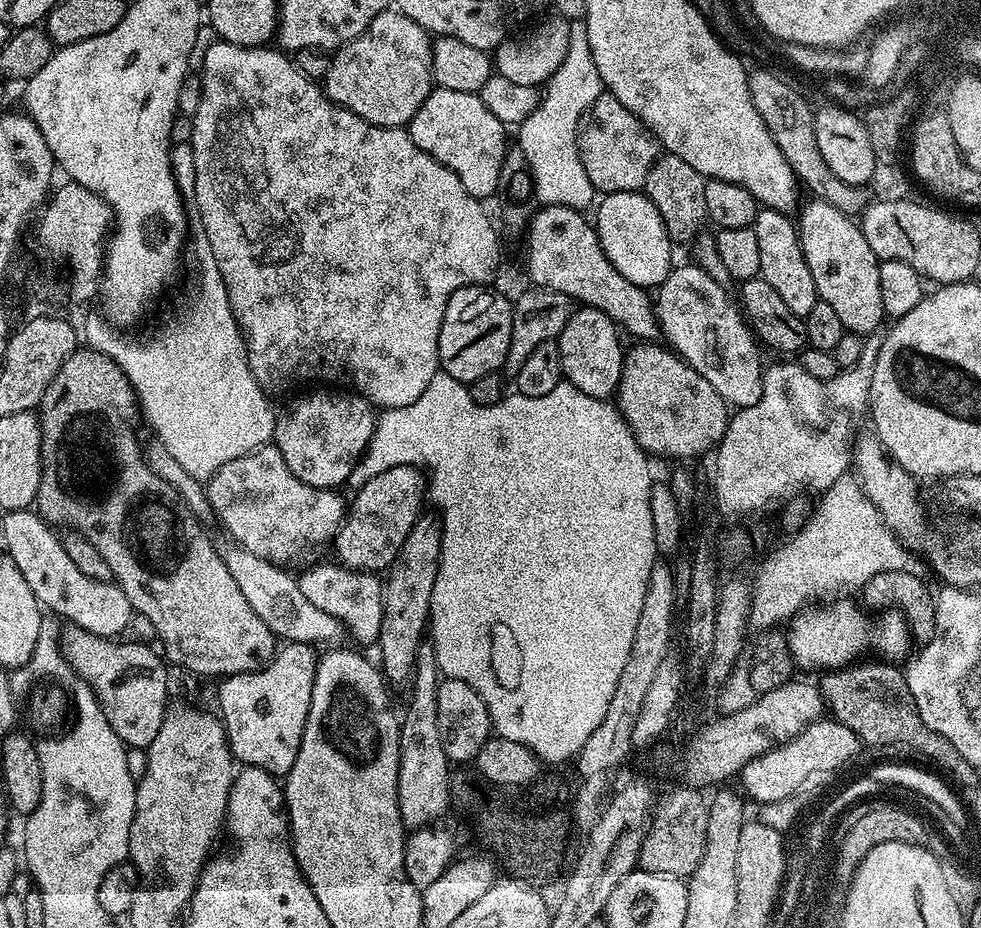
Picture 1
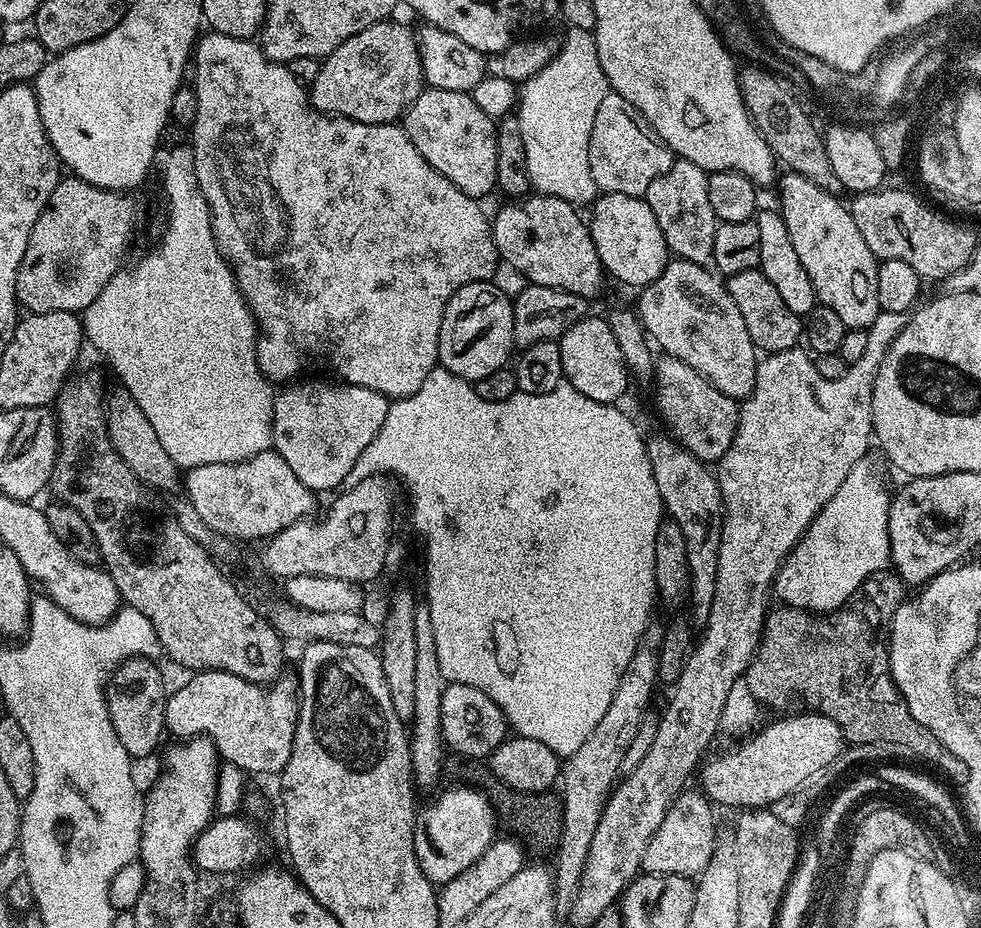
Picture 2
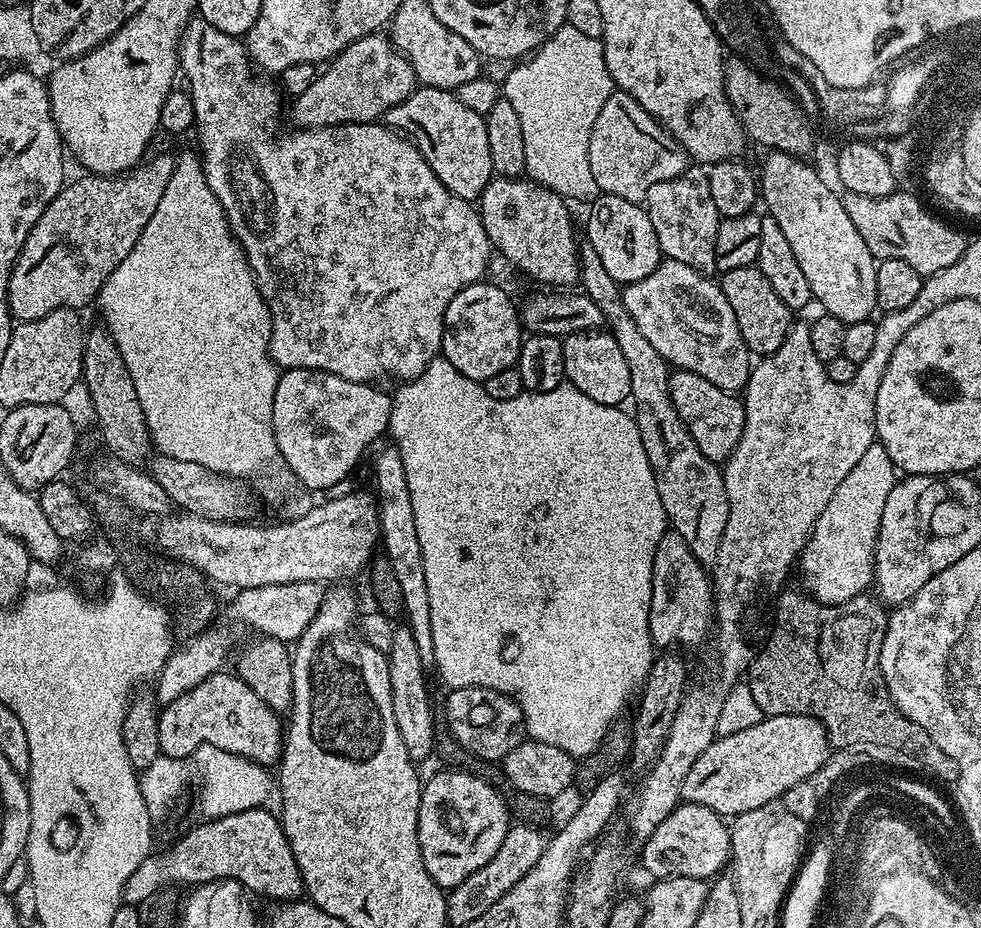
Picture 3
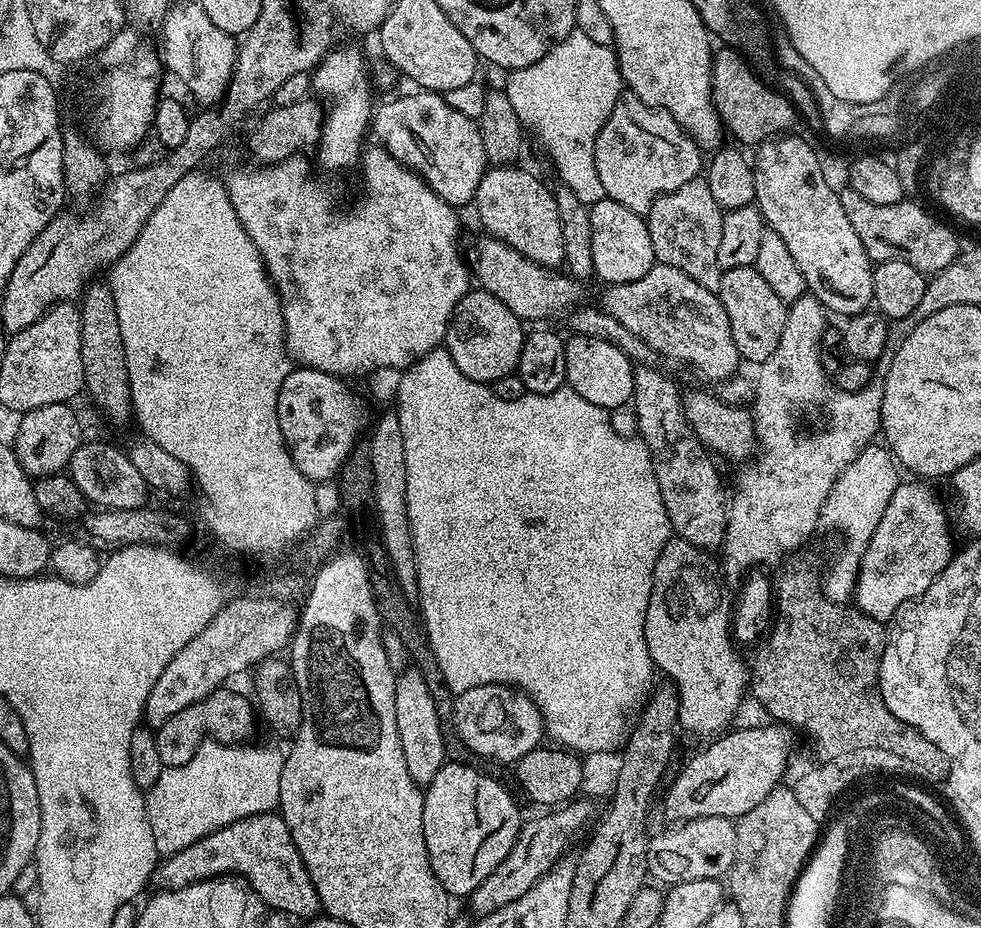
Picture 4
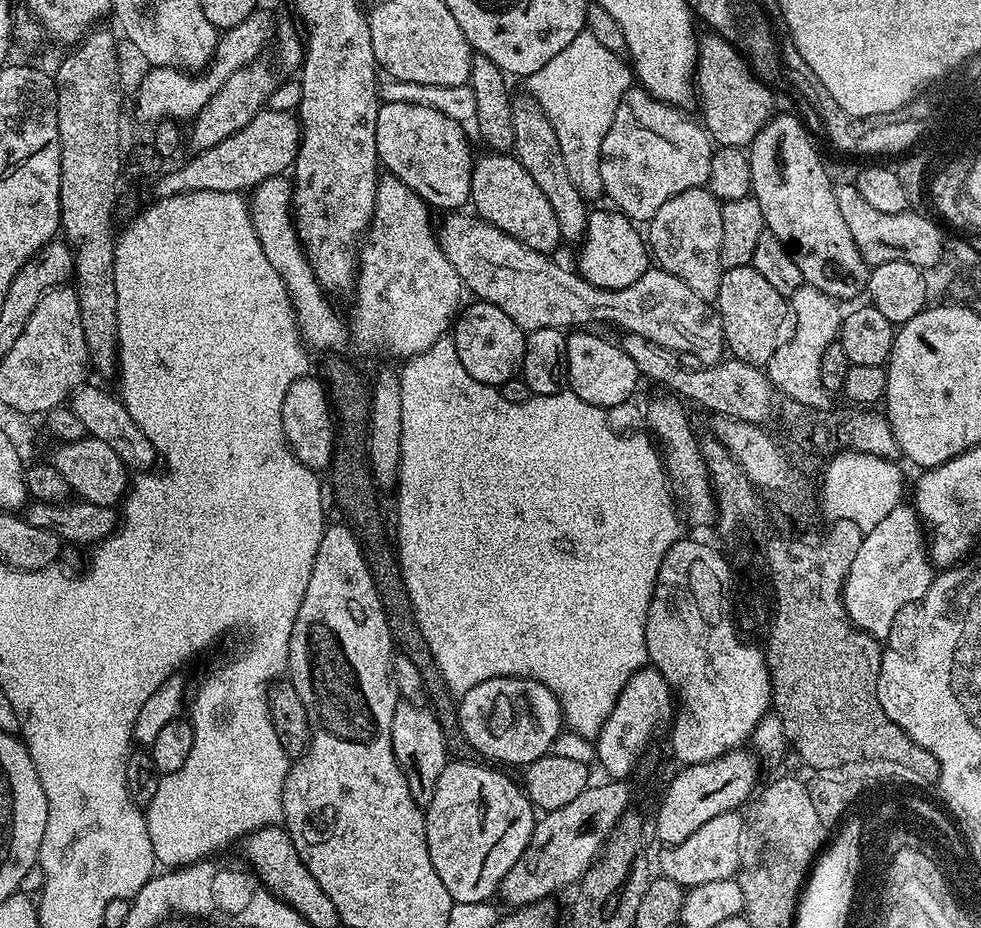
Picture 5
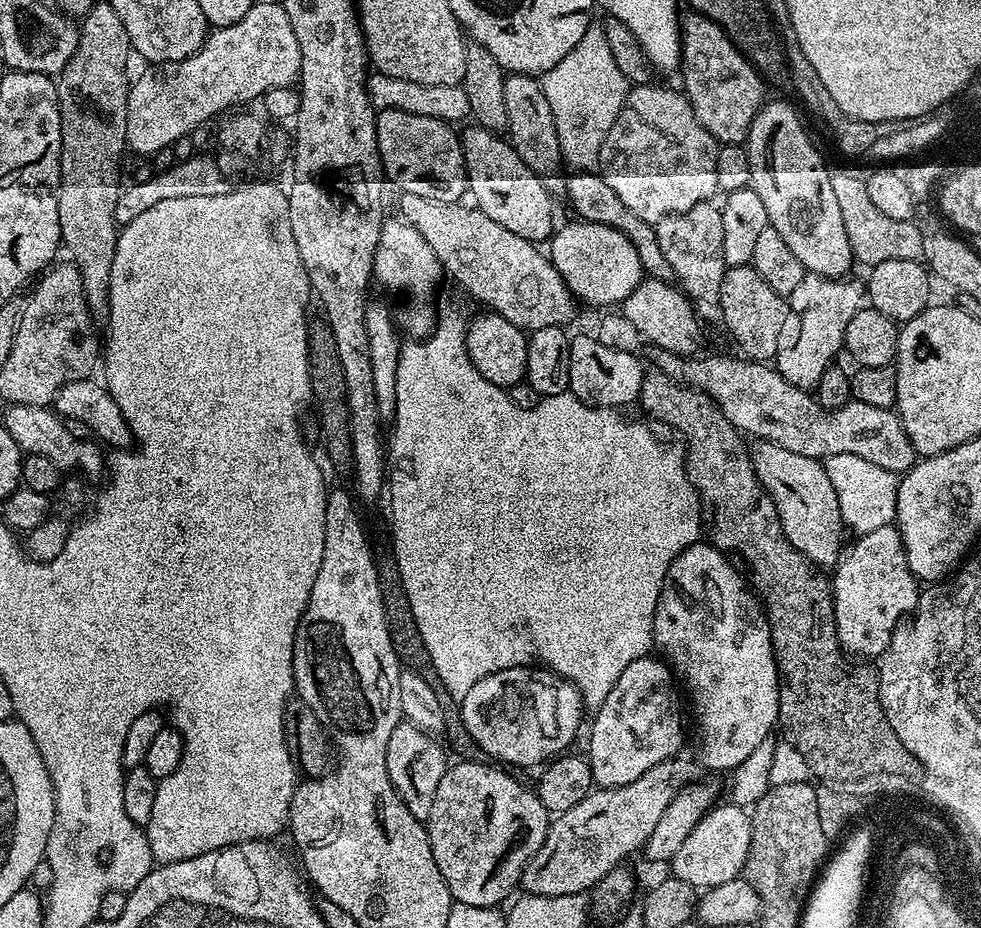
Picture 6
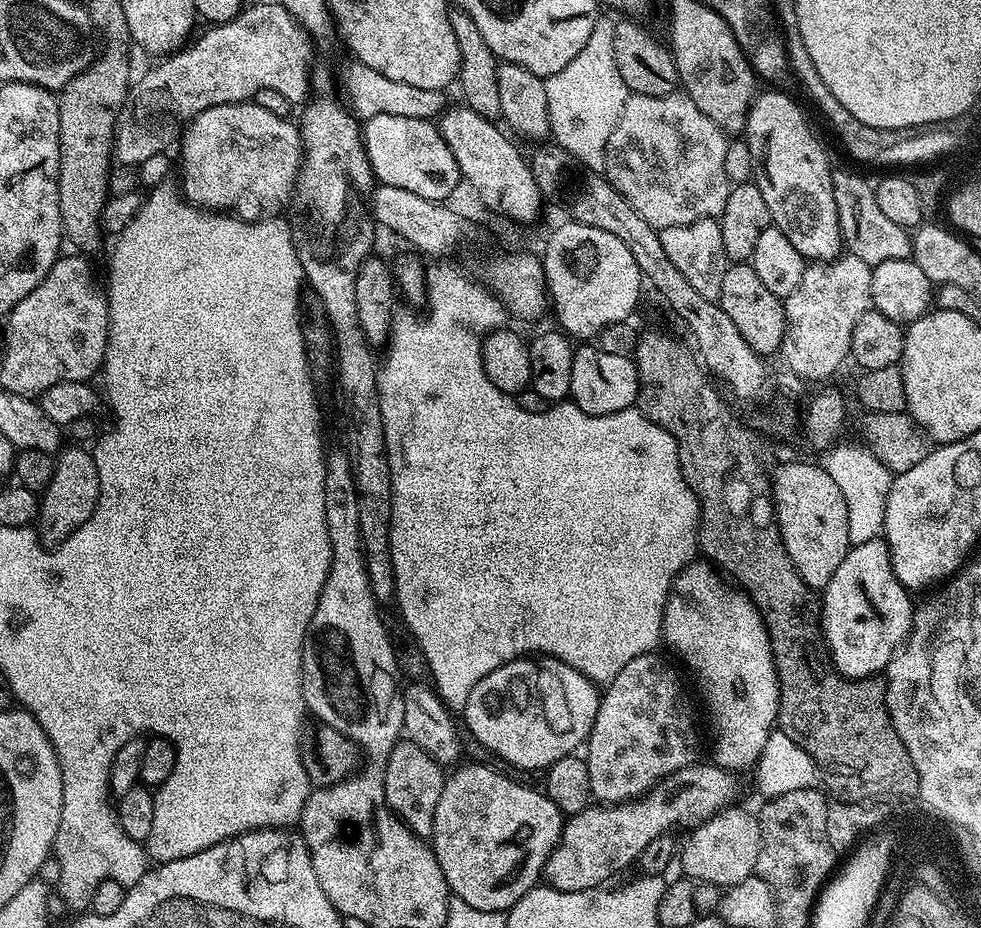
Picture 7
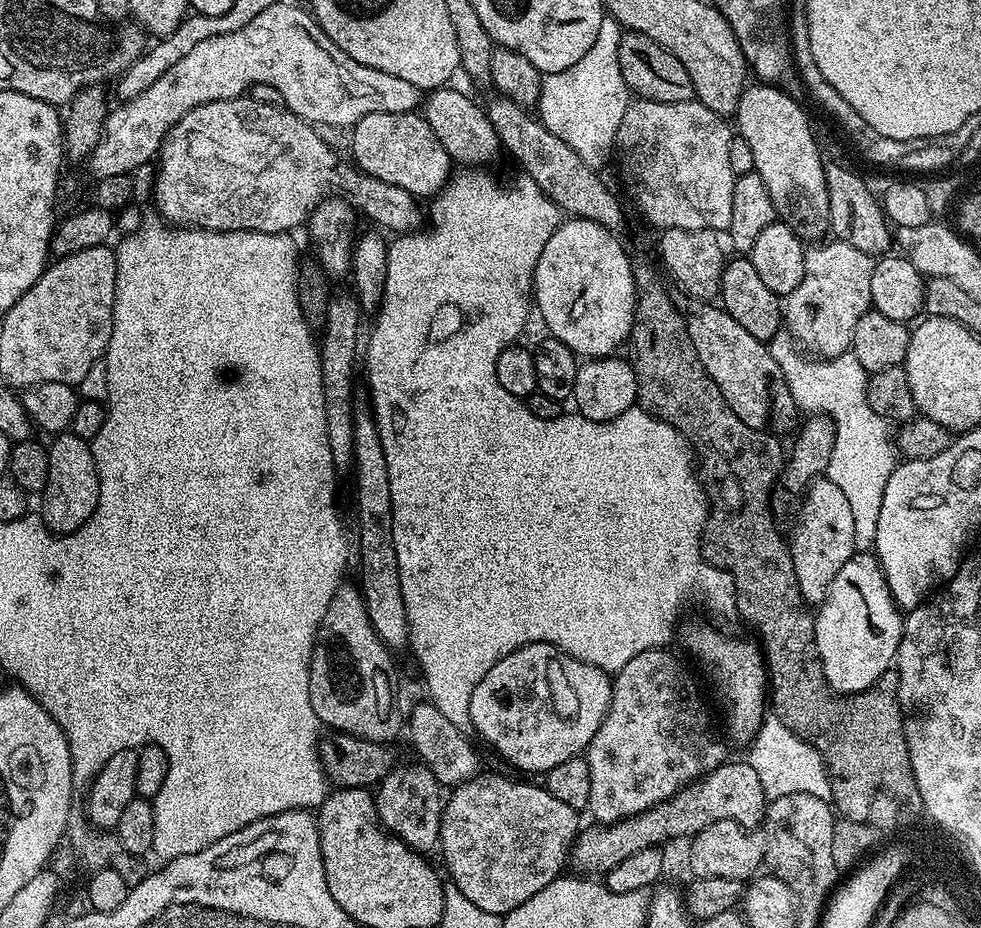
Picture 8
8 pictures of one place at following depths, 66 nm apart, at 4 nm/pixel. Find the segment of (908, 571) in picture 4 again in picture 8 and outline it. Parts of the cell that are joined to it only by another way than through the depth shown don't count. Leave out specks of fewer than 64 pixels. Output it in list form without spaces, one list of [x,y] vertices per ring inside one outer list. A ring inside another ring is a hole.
[[[857,551],[850,562],[838,570],[814,615],[814,634],[824,682],[833,693],[856,696],[874,686],[874,682],[893,667],[904,633],[904,616],[890,594],[880,561],[871,551]]]

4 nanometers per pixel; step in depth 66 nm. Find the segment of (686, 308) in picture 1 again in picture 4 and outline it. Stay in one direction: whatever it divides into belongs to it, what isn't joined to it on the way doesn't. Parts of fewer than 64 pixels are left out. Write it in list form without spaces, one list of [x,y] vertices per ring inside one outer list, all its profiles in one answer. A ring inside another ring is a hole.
[[[653,264],[642,278],[634,282],[609,284],[603,289],[599,307],[610,316],[618,318],[630,334],[638,334],[661,357],[681,360],[697,368],[708,380],[723,382],[737,375],[742,361],[738,346],[734,346],[734,334],[730,334],[730,318],[722,310],[722,302],[715,292],[698,286],[690,274],[682,274],[674,266]]]

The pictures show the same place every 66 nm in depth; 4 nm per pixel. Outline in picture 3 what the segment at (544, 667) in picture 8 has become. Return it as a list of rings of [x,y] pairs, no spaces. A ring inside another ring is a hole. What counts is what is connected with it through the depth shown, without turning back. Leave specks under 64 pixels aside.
[[[453,688],[447,694],[448,701],[444,704],[447,731],[458,743],[466,746],[466,750],[483,760],[500,762],[520,744],[525,735],[524,715],[512,697],[489,688]]]

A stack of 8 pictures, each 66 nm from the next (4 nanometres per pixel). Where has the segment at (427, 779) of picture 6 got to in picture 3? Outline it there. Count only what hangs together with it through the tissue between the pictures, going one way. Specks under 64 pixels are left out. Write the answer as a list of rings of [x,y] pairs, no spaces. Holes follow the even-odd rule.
[[[406,626],[393,627],[393,642],[387,652],[390,694],[394,702],[394,722],[398,722],[398,734],[406,745],[406,754],[413,762],[421,762],[433,755],[437,729],[432,729],[432,700],[428,697],[428,684],[424,681],[426,666],[418,655],[414,634]]]

